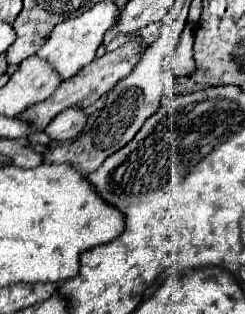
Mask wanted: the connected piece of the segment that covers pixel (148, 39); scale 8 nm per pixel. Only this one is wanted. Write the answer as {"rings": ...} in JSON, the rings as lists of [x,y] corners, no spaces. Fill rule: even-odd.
{"rings":[[[159,22],[145,26],[145,28],[143,28],[141,32],[137,32],[135,36],[139,36],[139,34],[141,34],[141,38],[143,38],[143,42],[145,42],[145,44],[155,42],[155,36],[159,36]]]}

